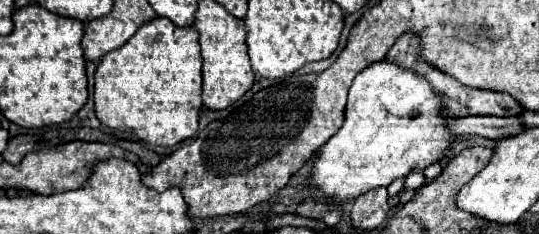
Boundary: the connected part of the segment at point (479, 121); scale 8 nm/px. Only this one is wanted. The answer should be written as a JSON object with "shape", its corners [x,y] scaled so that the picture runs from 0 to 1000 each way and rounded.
{"shape":[[[878,491],[878,500],[859,500],[859,509],[840,509],[837,526],[837,568],[840,577],[892,577],[904,594],[933,594],[948,585],[970,560],[970,534],[963,500],[915,500],[915,491]]]}

